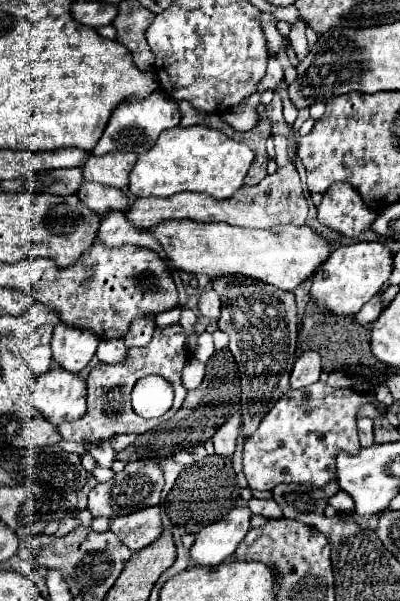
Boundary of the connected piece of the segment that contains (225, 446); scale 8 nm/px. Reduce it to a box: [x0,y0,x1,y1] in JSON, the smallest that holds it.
[213,415,241,457]

